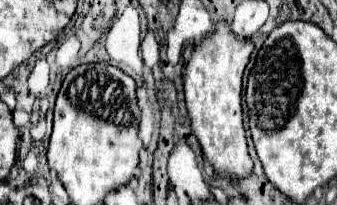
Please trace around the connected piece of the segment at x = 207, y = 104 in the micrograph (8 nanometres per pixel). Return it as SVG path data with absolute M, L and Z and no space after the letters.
M219 22L217 30L205 36L201 44L193 50L185 66L185 102L191 130L197 136L201 152L213 166L215 174L227 176L231 182L247 178L253 172L253 160L247 152L241 108L241 78L251 52L253 42L237 40L229 26L225 22Z

